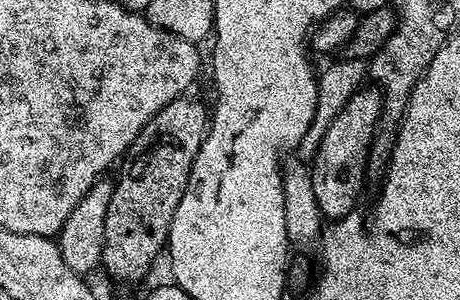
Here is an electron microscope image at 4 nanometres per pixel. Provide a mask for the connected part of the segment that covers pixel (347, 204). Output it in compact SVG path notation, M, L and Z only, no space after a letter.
M372 85L361 86L346 101L342 110L333 117L322 141L310 159L310 174L316 204L325 220L335 221L357 210L360 190L368 175L368 150L376 137L380 113L384 110L384 96Z

